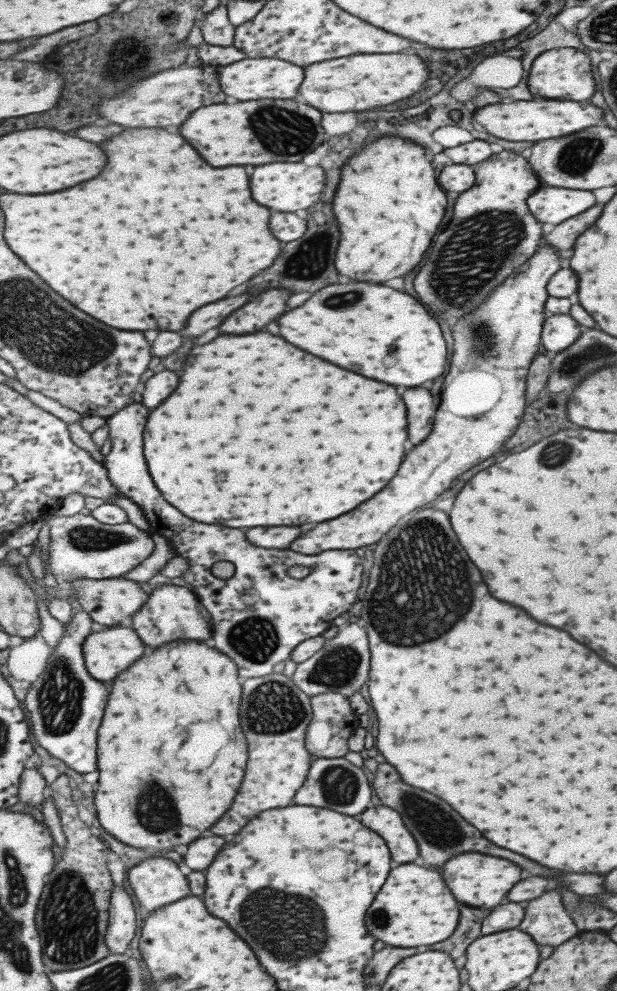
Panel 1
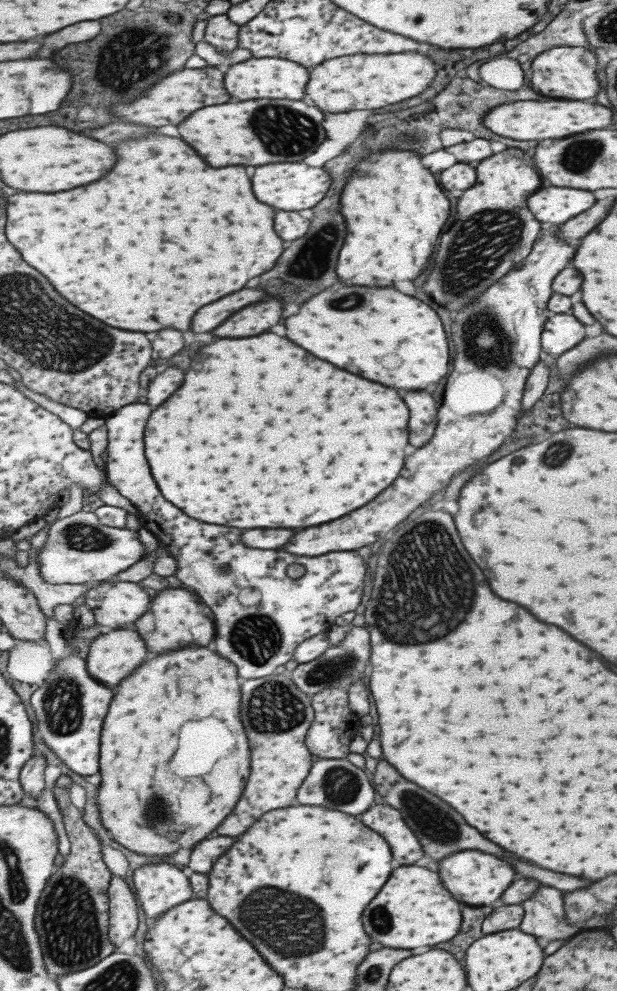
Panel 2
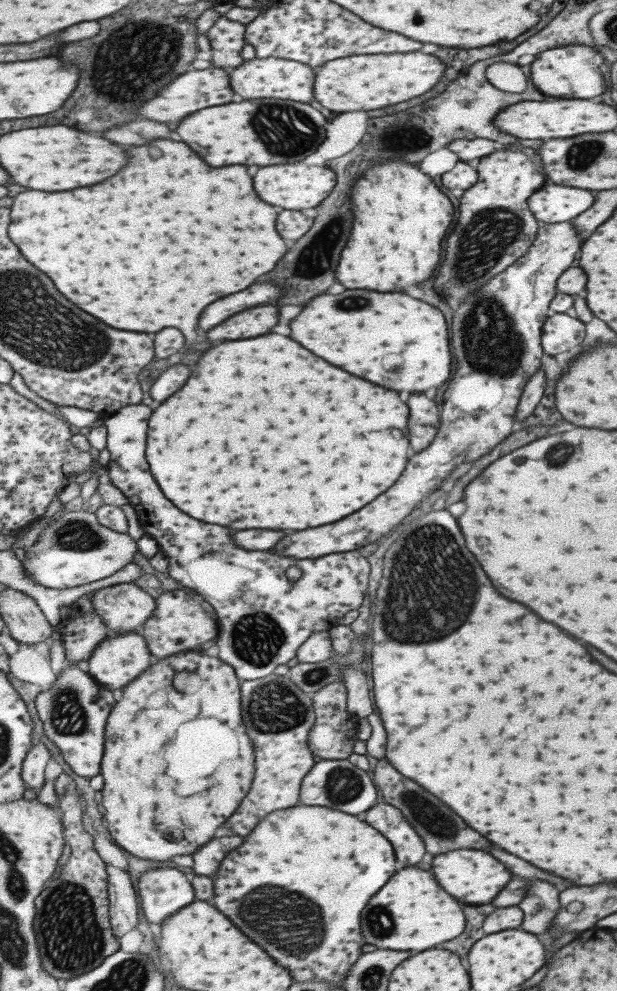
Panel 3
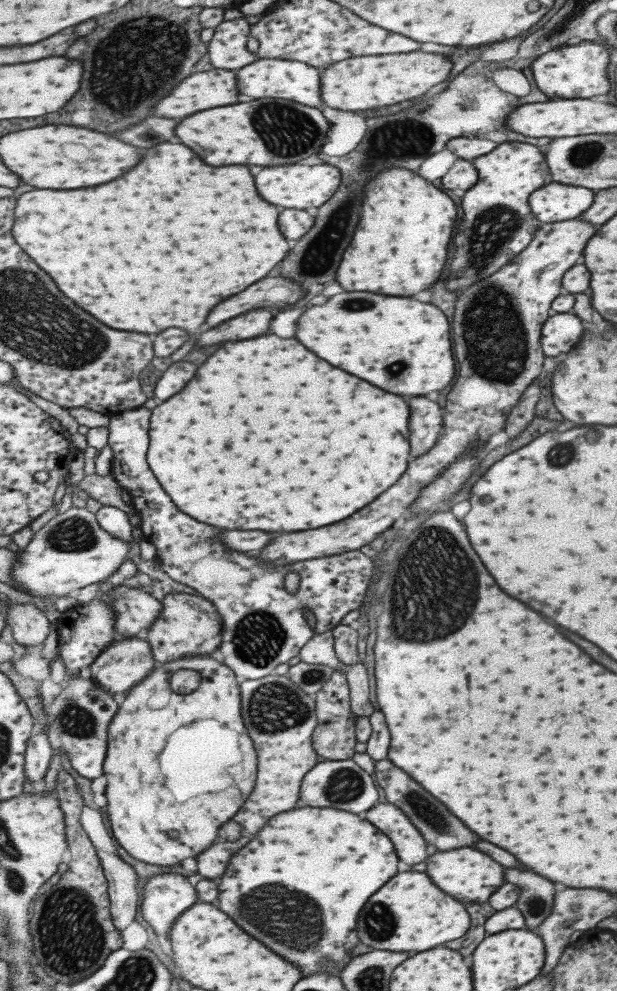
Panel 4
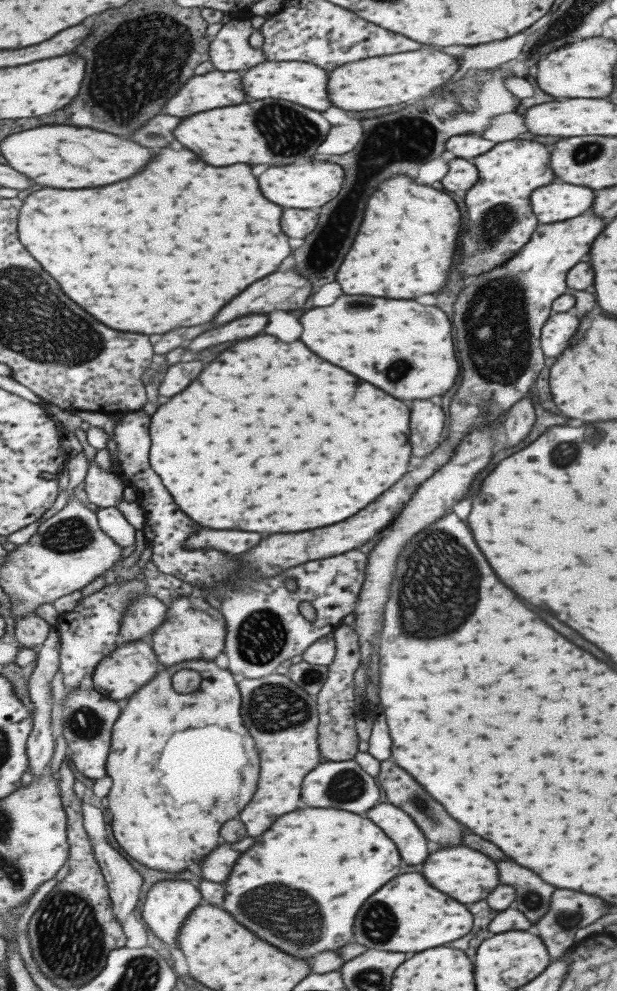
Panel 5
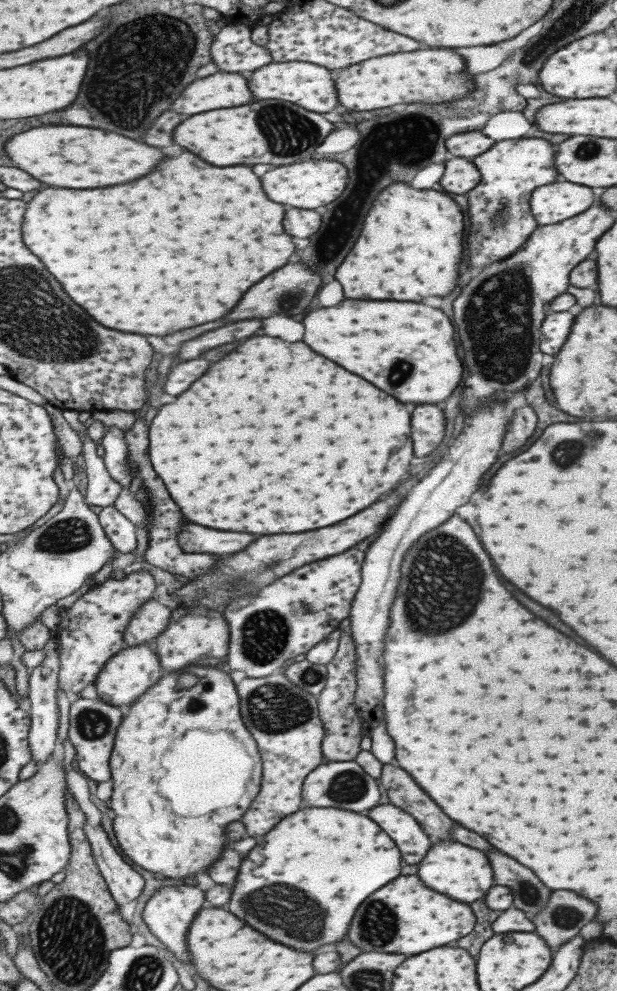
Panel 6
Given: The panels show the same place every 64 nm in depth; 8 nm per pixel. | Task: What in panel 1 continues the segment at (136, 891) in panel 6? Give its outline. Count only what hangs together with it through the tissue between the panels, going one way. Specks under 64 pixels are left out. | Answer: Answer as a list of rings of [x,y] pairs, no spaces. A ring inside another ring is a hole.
[[[115,886],[113,902],[111,902],[109,936],[107,936],[113,954],[127,954],[129,944],[133,942],[137,930],[139,930],[139,922],[137,922],[135,902],[123,886]]]

